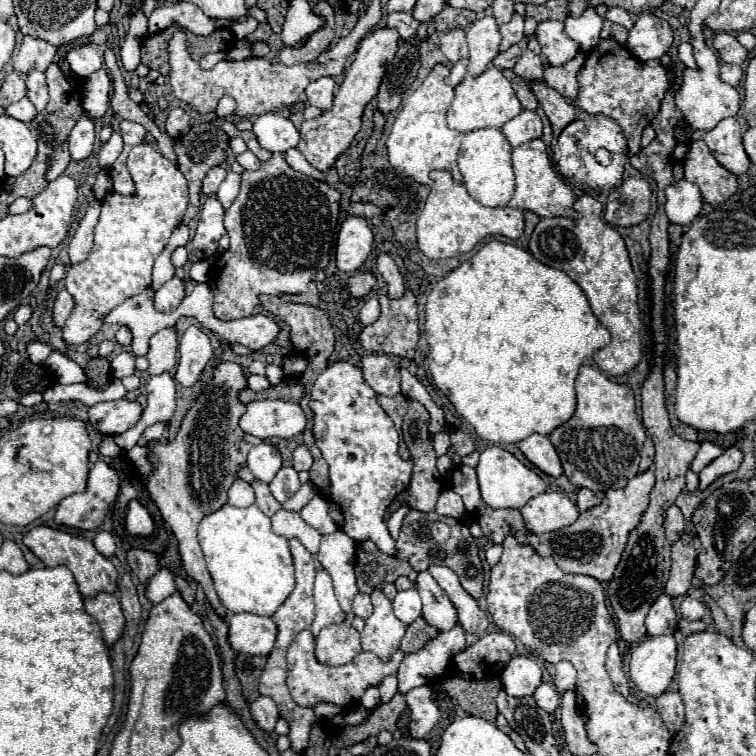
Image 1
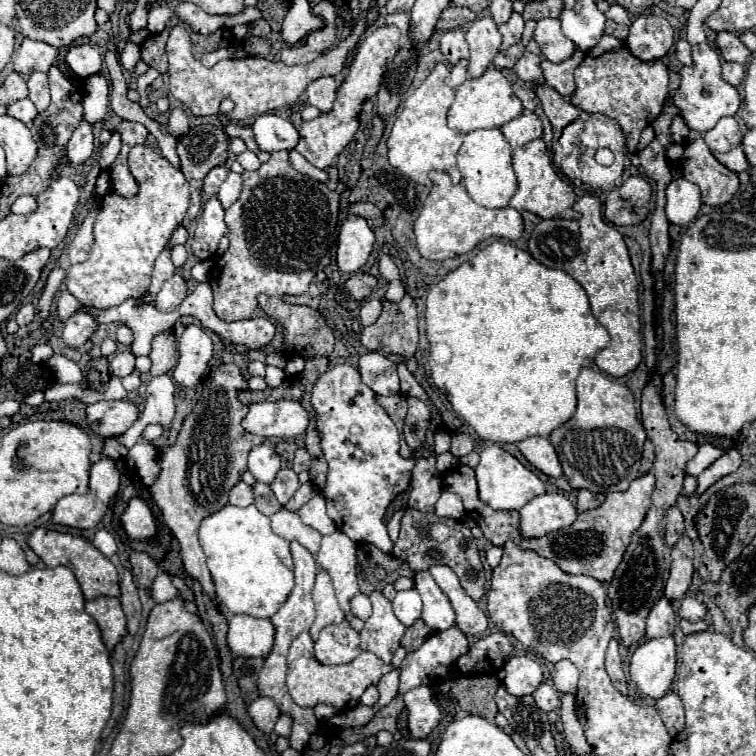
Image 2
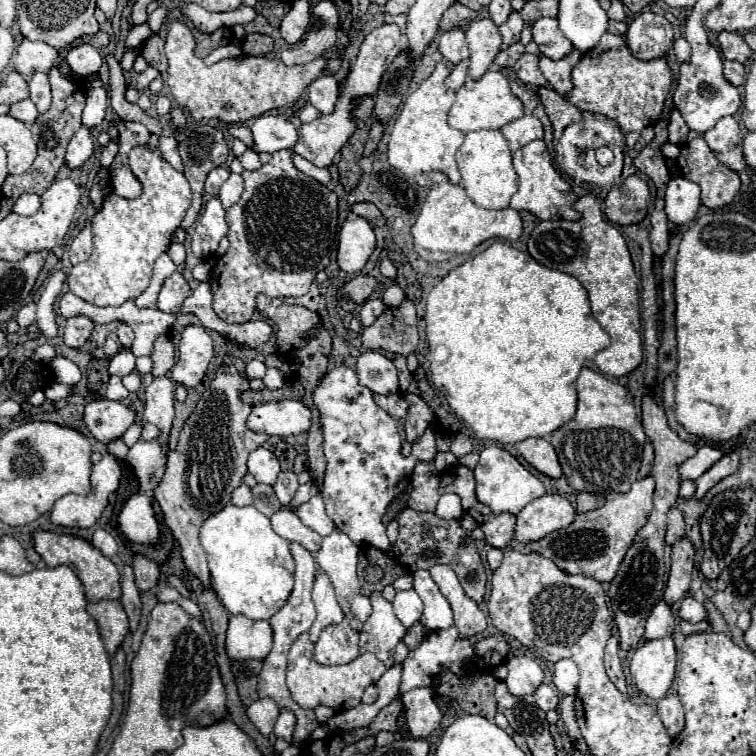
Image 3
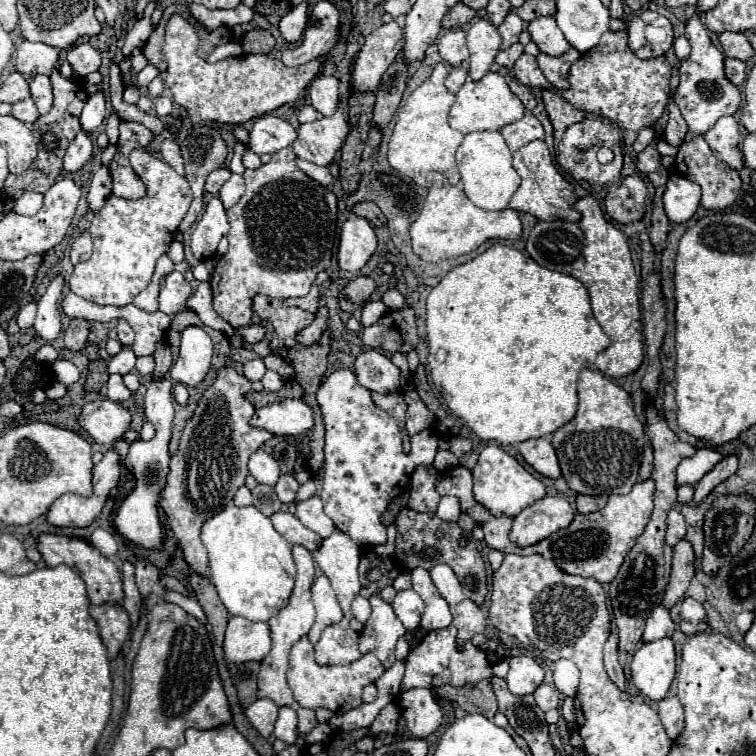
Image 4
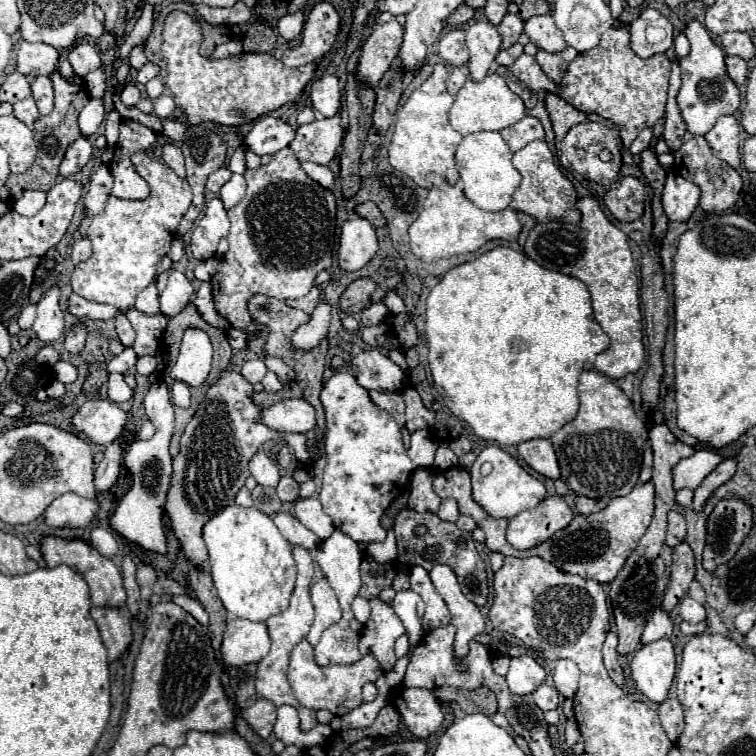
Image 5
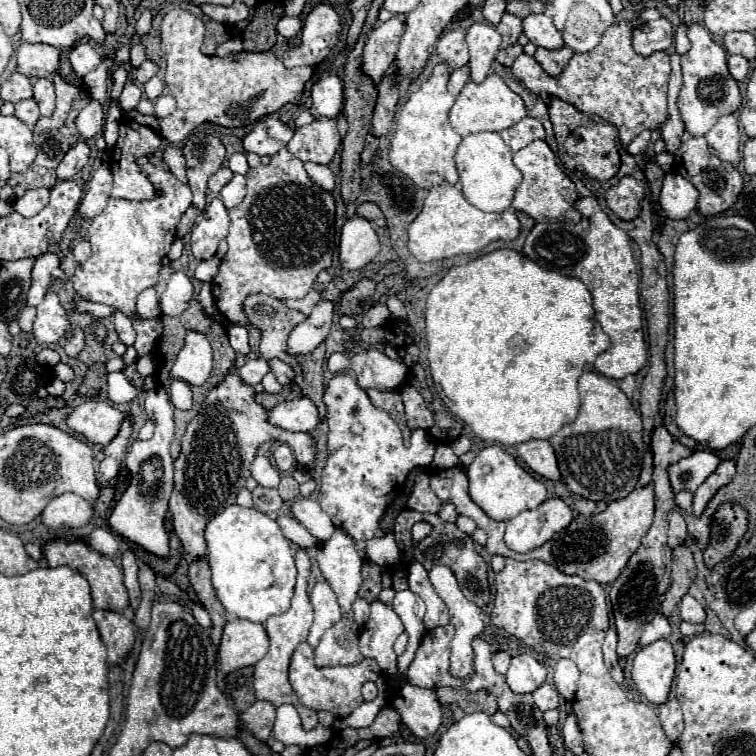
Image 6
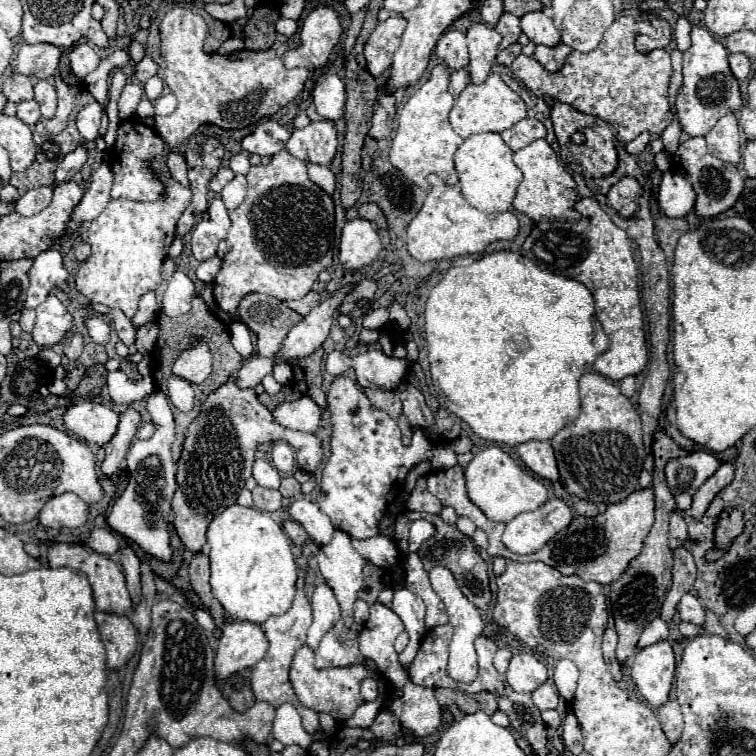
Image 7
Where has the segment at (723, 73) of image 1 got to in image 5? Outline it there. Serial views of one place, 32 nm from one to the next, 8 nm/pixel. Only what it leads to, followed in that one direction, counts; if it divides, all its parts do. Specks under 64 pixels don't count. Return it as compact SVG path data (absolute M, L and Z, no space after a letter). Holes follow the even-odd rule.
M728 56L726 58L726 66L728 66L728 74L736 84L744 84L746 76L748 76L748 62L738 58L738 56Z

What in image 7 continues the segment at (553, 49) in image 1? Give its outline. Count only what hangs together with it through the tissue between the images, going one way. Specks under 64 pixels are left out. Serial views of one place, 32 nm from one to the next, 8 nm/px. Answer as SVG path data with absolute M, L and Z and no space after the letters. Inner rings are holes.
M528 12L520 18L522 24L522 32L534 42L534 44L546 44L546 46L554 46L560 42L560 32L554 28L552 18L542 12Z

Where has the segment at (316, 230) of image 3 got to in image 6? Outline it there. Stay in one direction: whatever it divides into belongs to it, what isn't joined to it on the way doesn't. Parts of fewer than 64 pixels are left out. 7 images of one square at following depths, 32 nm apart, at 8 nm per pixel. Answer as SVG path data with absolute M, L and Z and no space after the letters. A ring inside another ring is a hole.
M282 148L278 154L274 154L268 166L260 164L258 168L250 168L246 180L248 180L248 194L240 206L230 210L232 224L226 236L228 252L220 264L218 276L212 280L216 306L228 320L232 320L232 324L244 324L242 302L250 294L260 292L274 296L278 300L304 298L312 290L318 272L326 270L332 264L332 254L336 246L334 198L330 192L322 190L308 178L304 162L292 156L288 148Z

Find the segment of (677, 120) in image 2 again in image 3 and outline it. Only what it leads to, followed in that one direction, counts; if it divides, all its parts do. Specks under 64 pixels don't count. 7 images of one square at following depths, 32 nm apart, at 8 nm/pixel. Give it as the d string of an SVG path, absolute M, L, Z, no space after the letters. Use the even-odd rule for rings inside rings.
M672 106L670 120L668 120L668 142L682 146L686 142L686 136L688 136L688 126L686 126L684 118L680 116L680 112Z

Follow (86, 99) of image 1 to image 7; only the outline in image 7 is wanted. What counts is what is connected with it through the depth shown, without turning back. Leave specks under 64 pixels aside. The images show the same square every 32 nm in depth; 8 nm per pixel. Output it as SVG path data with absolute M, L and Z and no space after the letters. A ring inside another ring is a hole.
M98 102L88 104L80 110L78 118L76 118L76 126L80 136L90 142L98 138L98 128L100 128L100 118L102 118L102 106Z

